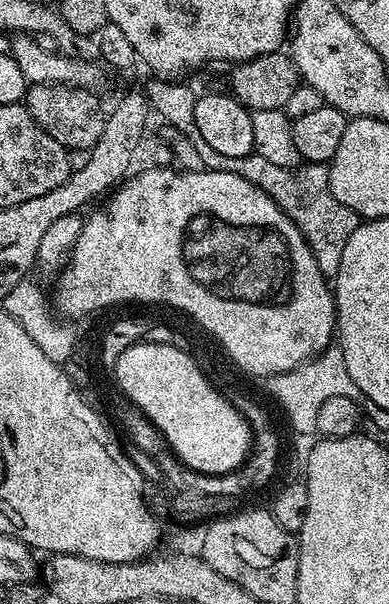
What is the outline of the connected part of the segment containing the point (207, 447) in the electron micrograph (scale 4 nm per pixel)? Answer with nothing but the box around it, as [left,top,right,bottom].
[112,340,251,474]

